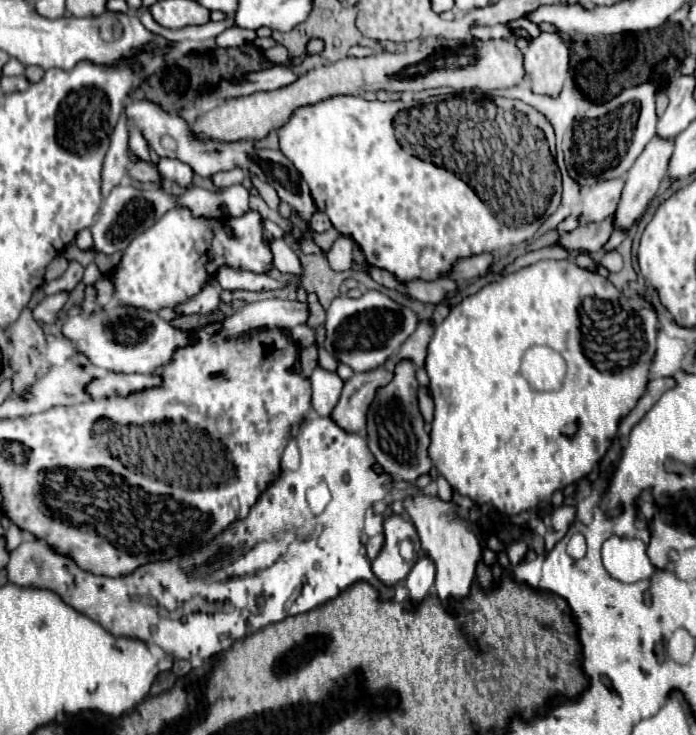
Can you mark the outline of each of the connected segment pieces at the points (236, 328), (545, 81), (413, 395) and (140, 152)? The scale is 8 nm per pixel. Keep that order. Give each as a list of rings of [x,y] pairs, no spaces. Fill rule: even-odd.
[[[261,300],[245,306],[241,312],[225,318],[223,338],[233,334],[241,334],[241,330],[249,328],[265,328],[265,326],[281,326],[291,330],[299,324],[307,326],[309,322],[309,304],[299,300]]]
[[[541,32],[537,38],[529,42],[525,50],[525,72],[527,72],[527,78],[533,82],[533,92],[557,96],[565,82],[567,70],[569,70],[569,44],[561,34]]]
[[[403,358],[397,362],[393,370],[393,380],[377,390],[371,406],[367,408],[367,440],[371,454],[387,474],[399,476],[405,482],[415,482],[421,474],[427,474],[431,468],[429,460],[431,440],[425,432],[417,392],[419,382],[415,376],[415,366],[411,360]]]
[[[129,126],[129,134],[131,134],[131,138],[129,138],[129,148],[131,148],[131,152],[133,152],[137,158],[141,158],[141,160],[151,160],[151,156],[149,156],[149,144],[147,144],[147,140],[143,138],[143,134],[141,134],[135,126]]]

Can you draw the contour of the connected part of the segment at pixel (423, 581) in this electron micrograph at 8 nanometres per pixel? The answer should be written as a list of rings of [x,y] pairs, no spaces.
[[[421,556],[405,580],[405,586],[409,588],[409,600],[421,602],[431,592],[433,582],[435,582],[433,560],[429,556]]]

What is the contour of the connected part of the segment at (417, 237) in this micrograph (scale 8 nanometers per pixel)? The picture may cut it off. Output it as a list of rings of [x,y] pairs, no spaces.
[[[331,96],[317,104],[297,108],[289,122],[277,130],[277,136],[281,152],[309,184],[317,210],[325,212],[343,236],[359,244],[369,266],[381,268],[393,274],[395,280],[407,284],[419,278],[445,278],[451,274],[457,260],[497,250],[501,242],[501,224],[457,172],[403,150],[393,130],[393,114],[401,110],[401,100],[369,102],[359,96]]]

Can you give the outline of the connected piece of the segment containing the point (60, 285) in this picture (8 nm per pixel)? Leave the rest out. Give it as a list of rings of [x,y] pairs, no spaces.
[[[69,262],[67,272],[51,282],[45,282],[45,294],[55,294],[61,290],[73,290],[83,280],[83,266],[79,262]]]

